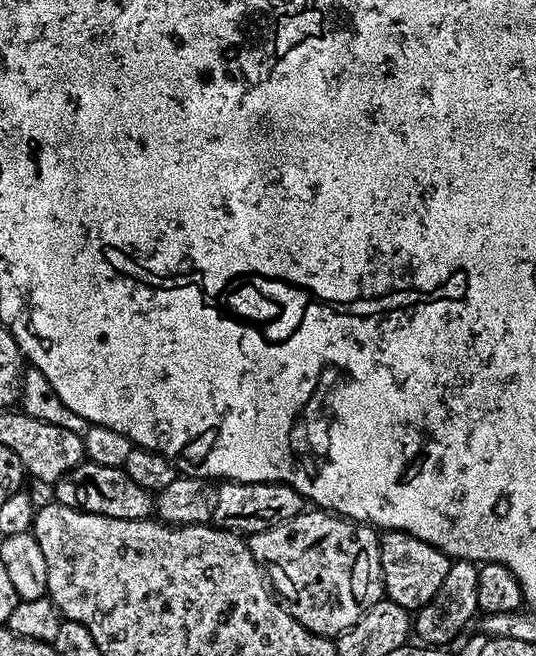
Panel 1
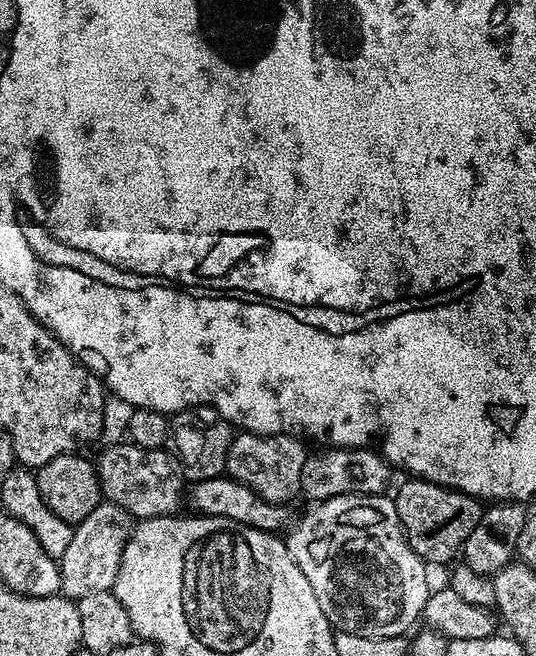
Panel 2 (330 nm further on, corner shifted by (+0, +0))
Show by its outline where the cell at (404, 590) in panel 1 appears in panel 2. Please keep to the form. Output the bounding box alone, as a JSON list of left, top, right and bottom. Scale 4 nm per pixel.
[394,478,482,565]

